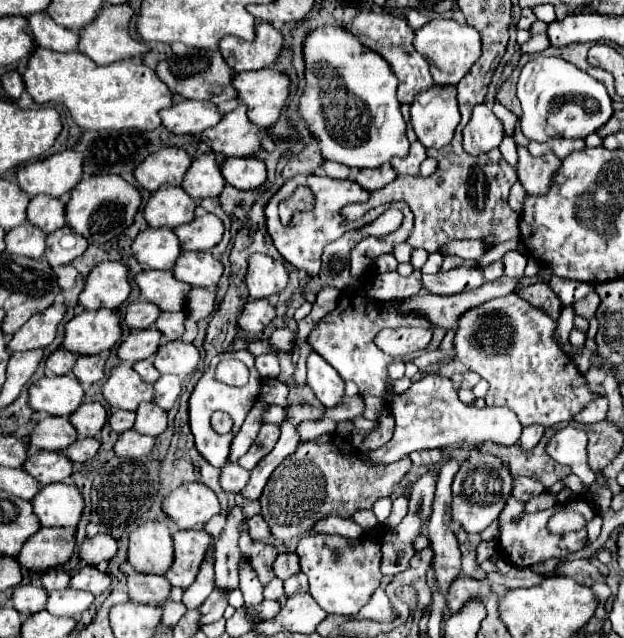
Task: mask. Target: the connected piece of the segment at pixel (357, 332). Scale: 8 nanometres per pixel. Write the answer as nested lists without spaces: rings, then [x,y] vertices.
[[[356,283],[354,289],[346,289],[346,293],[342,293],[336,309],[332,313],[328,313],[310,333],[308,343],[312,345],[312,349],[316,353],[320,353],[336,371],[344,381],[354,381],[360,389],[362,397],[374,395],[374,397],[382,397],[386,393],[386,365],[392,361],[392,357],[388,357],[386,353],[382,353],[376,343],[374,337],[378,335],[380,329],[384,327],[424,327],[424,329],[432,329],[434,337],[430,341],[430,345],[426,347],[426,351],[438,349],[438,345],[442,343],[446,331],[438,331],[438,327],[430,327],[430,323],[426,323],[426,319],[418,317],[418,315],[390,315],[390,309],[384,309],[378,301],[368,299],[362,291],[360,291],[360,283]]]

